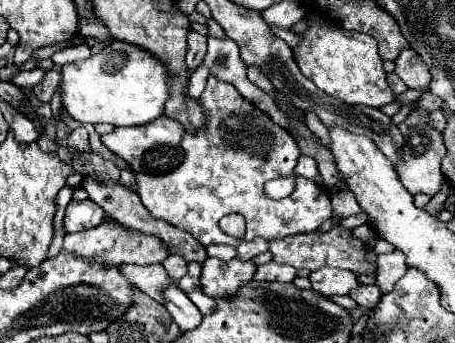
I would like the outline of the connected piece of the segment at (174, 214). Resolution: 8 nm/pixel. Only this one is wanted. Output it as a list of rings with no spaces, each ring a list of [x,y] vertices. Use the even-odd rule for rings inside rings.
[[[209,75],[207,87],[201,95],[201,105],[207,115],[207,123],[199,133],[185,133],[183,137],[183,151],[185,161],[177,167],[177,171],[169,171],[163,175],[135,175],[137,179],[137,193],[141,197],[141,203],[155,219],[165,219],[171,225],[191,233],[197,241],[201,241],[205,247],[213,243],[227,243],[237,247],[243,241],[251,241],[255,237],[263,239],[281,239],[287,235],[297,233],[311,233],[321,227],[325,219],[331,217],[331,201],[325,189],[317,185],[311,179],[305,179],[301,175],[295,175],[293,169],[297,165],[297,159],[301,155],[295,139],[281,127],[277,127],[263,111],[259,111],[253,103],[249,103],[245,97],[239,95],[239,91],[225,81],[219,81],[217,77]],[[283,175],[295,175],[295,191],[285,199],[269,199],[263,193],[263,185],[269,179],[277,179]],[[229,213],[241,213],[247,223],[247,231],[241,239],[229,237],[221,231],[219,219]]]

